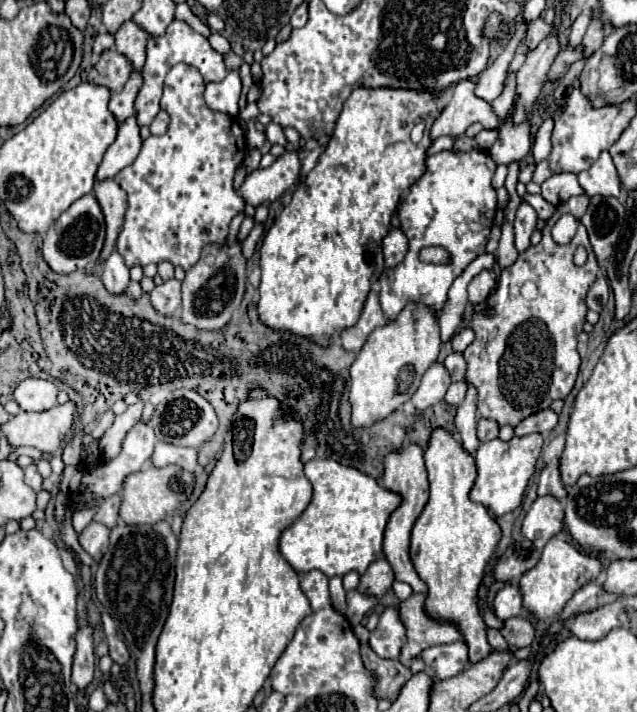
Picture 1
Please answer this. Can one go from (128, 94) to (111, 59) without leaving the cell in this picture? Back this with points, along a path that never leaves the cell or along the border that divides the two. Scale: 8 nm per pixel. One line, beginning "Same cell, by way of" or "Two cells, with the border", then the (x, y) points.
Two cells, with the border (111, 92), (120, 92), (124, 88), (124, 85), (128, 82), (128, 79), (130, 78), (130, 75), (132, 74), (133, 70)

